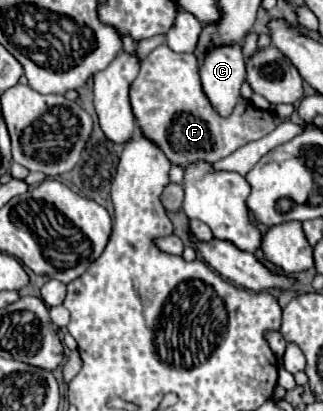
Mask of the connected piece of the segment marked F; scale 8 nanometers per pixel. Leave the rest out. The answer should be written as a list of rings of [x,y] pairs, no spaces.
[[[167,45],[155,47],[141,61],[141,71],[131,85],[131,105],[141,133],[161,147],[171,163],[181,167],[197,159],[215,163],[239,147],[265,137],[281,123],[275,113],[259,111],[245,99],[235,105],[229,117],[219,117],[203,93],[195,55],[175,53]]]

